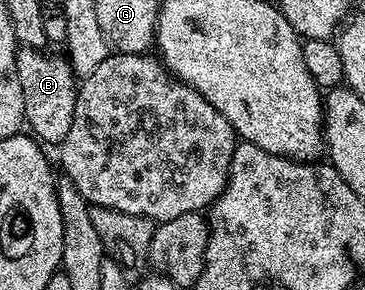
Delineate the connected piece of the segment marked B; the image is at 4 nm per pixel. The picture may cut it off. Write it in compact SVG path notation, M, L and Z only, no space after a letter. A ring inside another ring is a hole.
M29 46L18 49L19 88L23 88L25 126L31 131L32 137L45 144L48 142L59 144L71 128L71 116L75 116L79 82L69 64L68 57L56 58L53 54L45 53L44 49L33 50Z

